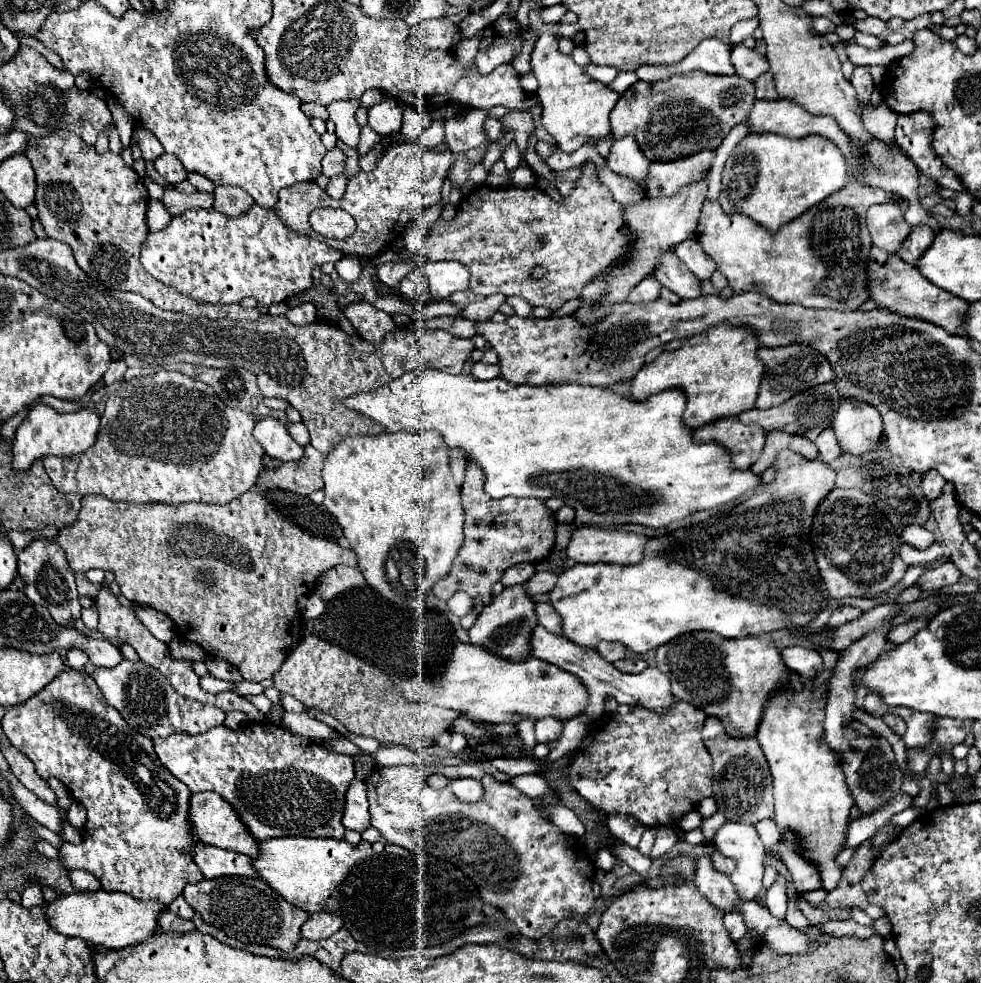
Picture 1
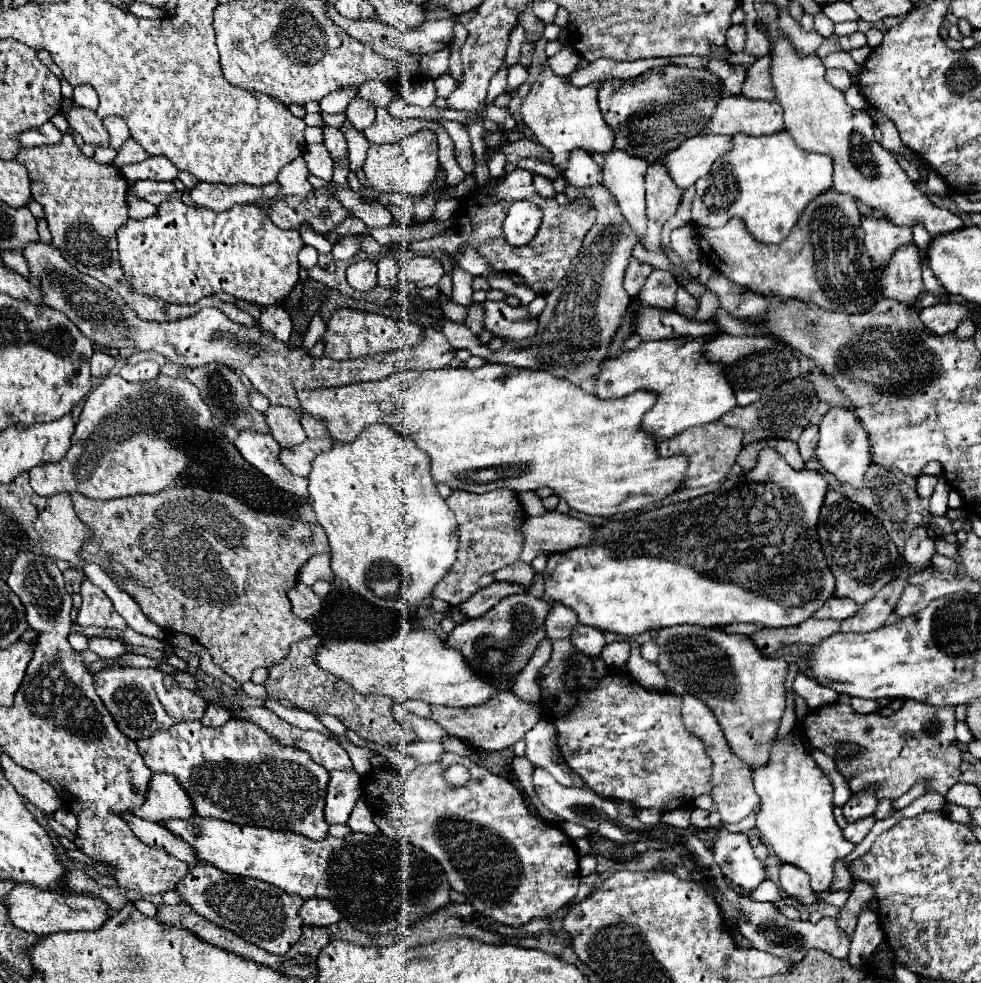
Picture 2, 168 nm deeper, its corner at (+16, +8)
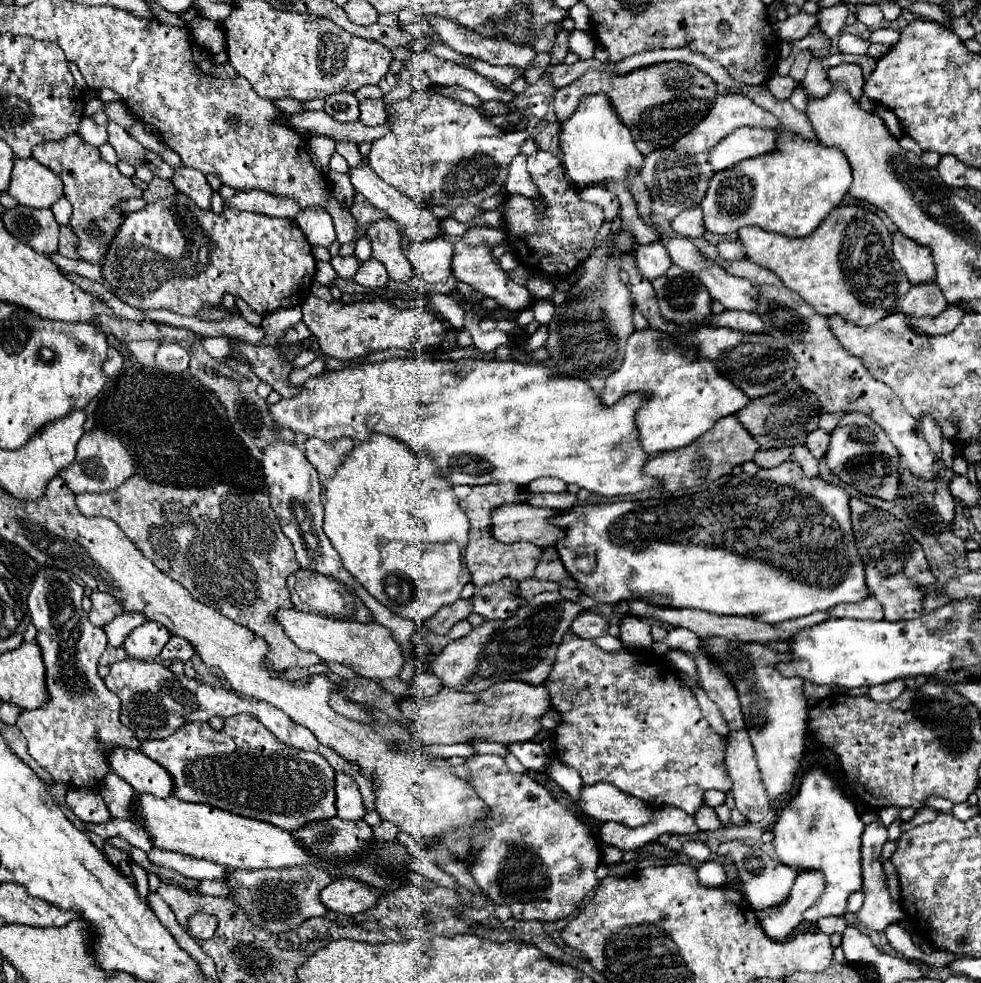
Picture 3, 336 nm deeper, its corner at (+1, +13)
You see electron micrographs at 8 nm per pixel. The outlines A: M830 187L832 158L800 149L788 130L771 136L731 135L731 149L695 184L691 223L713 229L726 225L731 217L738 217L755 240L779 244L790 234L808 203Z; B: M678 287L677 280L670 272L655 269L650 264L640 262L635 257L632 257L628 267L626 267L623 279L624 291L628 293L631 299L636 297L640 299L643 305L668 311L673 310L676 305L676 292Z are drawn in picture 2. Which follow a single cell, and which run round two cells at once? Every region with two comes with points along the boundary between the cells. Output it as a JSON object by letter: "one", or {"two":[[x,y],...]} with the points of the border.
{"A":"one","B":{"two":[[654,268],[641,286],[637,296]]}}

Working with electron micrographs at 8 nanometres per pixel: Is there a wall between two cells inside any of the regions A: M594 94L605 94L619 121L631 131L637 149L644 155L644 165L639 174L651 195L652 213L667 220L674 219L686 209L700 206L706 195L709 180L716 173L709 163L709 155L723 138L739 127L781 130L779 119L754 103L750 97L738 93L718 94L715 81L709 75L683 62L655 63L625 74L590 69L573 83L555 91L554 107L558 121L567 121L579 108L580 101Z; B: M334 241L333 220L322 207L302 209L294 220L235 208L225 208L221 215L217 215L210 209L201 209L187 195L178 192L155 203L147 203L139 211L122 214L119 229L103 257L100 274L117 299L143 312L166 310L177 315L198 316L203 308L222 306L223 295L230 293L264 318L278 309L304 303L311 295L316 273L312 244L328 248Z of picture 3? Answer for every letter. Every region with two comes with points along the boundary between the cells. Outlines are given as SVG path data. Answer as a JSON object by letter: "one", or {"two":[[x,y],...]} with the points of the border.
{"A":{"two":[[718,94],[708,111],[689,130],[671,144],[657,148],[644,156]]},"B":{"two":[[294,220],[294,223],[306,240],[311,244]]}}

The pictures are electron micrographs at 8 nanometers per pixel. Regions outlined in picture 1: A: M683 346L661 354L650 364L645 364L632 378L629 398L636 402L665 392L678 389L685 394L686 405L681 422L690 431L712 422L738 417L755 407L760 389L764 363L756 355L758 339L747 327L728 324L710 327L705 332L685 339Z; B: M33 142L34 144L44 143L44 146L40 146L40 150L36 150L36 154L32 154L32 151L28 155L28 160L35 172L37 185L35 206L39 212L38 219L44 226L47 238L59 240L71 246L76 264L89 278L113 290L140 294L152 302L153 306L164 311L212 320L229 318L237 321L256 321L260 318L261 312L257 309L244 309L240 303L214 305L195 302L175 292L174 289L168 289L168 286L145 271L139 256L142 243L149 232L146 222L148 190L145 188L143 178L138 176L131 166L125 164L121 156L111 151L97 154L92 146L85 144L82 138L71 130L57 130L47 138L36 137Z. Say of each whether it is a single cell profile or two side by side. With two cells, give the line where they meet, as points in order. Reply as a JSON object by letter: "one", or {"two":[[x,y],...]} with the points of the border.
{"A":"one","B":"one"}

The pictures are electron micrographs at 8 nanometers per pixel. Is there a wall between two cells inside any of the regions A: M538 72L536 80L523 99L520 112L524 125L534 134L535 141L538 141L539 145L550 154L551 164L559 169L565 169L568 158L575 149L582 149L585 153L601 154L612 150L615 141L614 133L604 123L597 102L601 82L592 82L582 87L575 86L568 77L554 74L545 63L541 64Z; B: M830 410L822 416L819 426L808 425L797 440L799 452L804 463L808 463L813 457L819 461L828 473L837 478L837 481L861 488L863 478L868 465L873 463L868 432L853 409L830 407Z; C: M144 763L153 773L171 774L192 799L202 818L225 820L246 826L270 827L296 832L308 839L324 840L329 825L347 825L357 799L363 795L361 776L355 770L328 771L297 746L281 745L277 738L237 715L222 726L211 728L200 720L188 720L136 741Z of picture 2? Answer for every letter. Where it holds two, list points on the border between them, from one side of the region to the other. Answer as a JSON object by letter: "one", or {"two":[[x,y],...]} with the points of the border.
{"A":"one","B":{"two":[[819,426],[818,440],[814,452],[815,456]]},"C":{"two":[[329,771],[323,807],[323,816],[328,825]]}}

